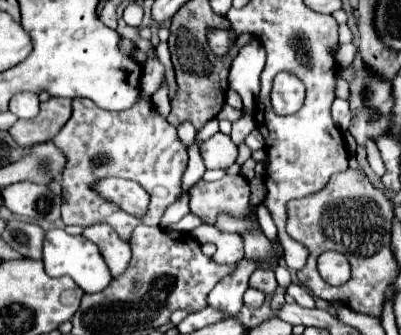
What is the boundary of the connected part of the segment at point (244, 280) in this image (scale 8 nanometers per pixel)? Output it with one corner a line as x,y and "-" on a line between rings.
242,259
232,275
222,279
208,295
208,307
218,309
220,313
226,313
230,317
238,315
242,309
242,295
248,289
248,277
256,269
256,263

